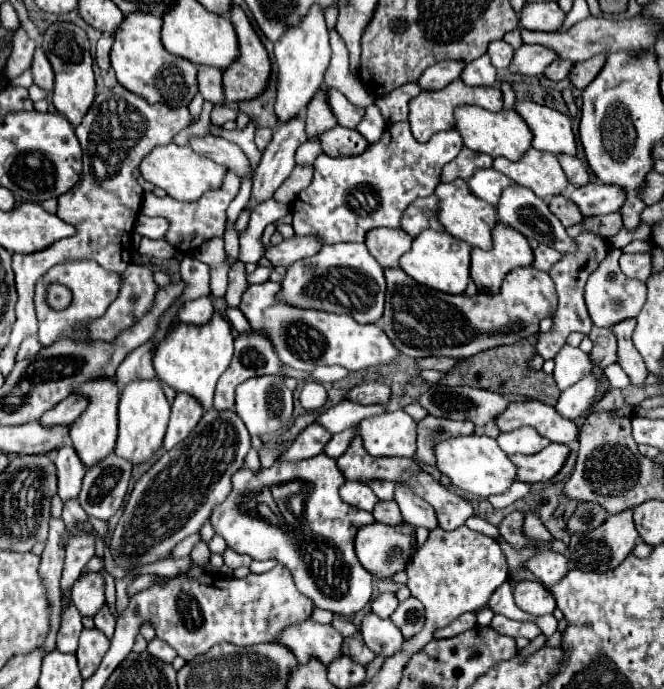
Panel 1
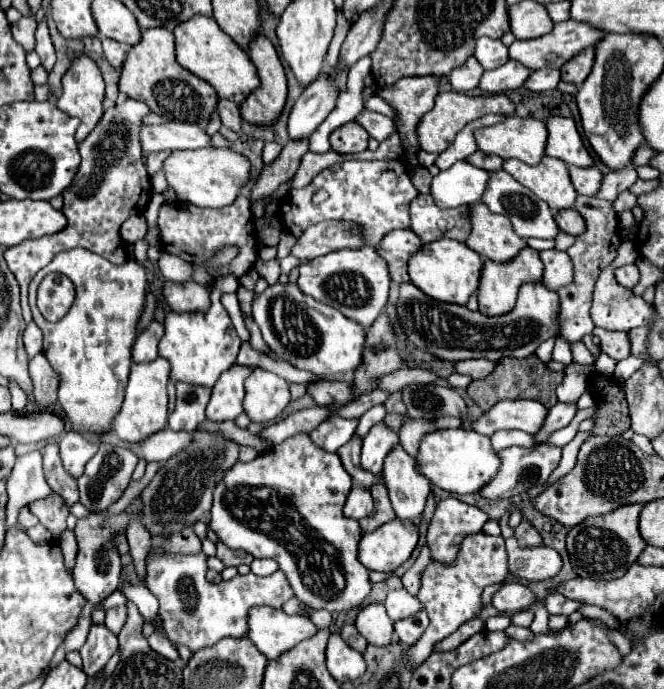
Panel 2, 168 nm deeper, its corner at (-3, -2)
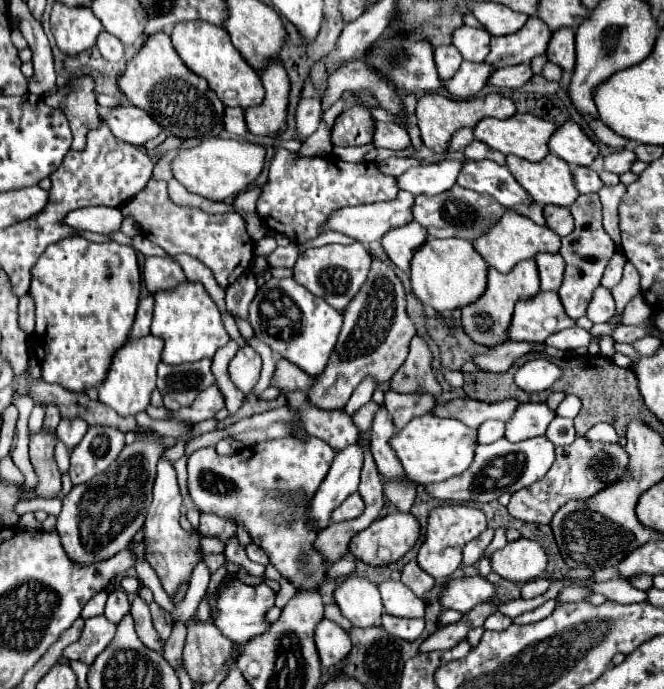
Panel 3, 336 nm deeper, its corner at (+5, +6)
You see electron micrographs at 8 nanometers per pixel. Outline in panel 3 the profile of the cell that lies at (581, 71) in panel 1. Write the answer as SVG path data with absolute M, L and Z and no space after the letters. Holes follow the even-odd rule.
M564 27L560 31L552 33L552 39L546 49L548 61L560 65L564 73L574 71L574 61L576 61L576 51L574 51L574 31L570 27Z

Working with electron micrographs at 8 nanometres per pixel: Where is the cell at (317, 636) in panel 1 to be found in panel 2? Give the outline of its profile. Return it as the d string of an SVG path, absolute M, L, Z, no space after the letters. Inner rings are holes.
M256 607L248 617L248 625L248 639L252 639L268 659L278 659L302 639L310 639L318 633L318 627L308 617L270 611L270 607Z

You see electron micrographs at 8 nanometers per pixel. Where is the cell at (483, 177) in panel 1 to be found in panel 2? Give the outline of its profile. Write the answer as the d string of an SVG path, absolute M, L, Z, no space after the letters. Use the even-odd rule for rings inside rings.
M458 161L432 179L432 197L436 199L436 203L440 203L440 207L480 203L488 179L488 171L474 167L468 161Z

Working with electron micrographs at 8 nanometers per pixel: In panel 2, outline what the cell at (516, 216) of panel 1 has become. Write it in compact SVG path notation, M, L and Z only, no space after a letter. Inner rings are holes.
M496 171L492 173L492 179L488 183L488 191L484 193L482 199L494 213L506 215L512 221L512 227L516 231L516 235L520 235L522 239L530 239L530 237L540 237L540 239L556 239L556 235L560 233L554 215L548 207L546 201L542 201L540 197L532 195L532 191L528 187L524 187L522 183L518 183L512 175L508 175L506 171Z

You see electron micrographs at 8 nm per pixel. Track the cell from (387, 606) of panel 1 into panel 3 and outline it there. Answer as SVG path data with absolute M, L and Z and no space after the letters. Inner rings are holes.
M382 581L378 583L378 591L382 595L384 611L394 617L424 617L426 603L418 599L402 581Z

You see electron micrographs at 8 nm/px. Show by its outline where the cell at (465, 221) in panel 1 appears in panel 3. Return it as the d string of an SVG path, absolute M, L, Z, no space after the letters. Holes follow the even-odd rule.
M508 211L500 219L500 223L496 223L492 231L488 231L488 235L482 235L480 239L474 241L474 247L476 251L480 251L480 255L490 267L498 269L500 273L508 273L518 261L534 259L538 253L558 253L560 239L548 227L540 227L530 219L524 219L524 215L516 215L514 211Z

